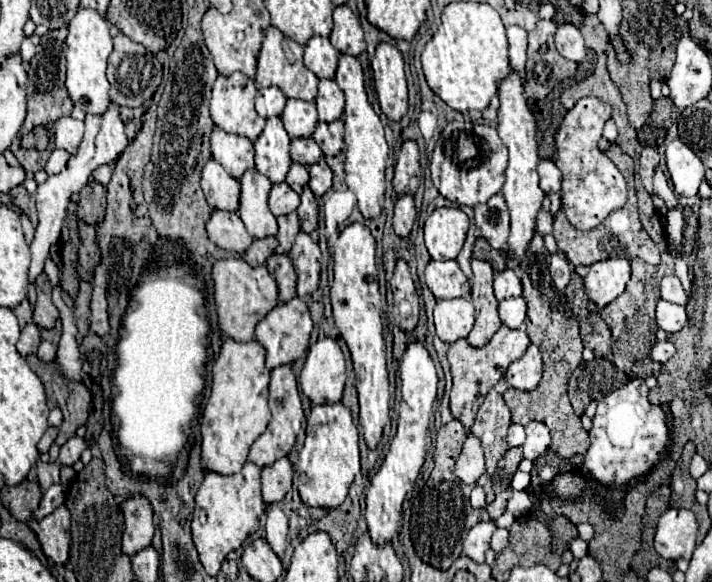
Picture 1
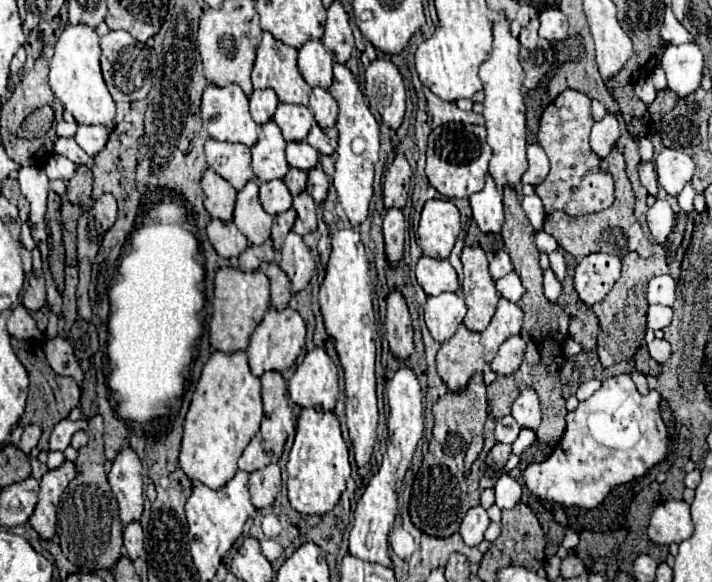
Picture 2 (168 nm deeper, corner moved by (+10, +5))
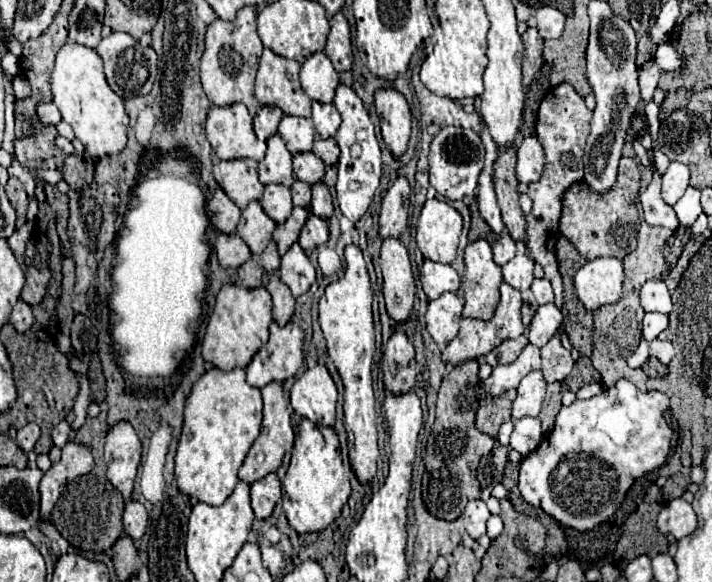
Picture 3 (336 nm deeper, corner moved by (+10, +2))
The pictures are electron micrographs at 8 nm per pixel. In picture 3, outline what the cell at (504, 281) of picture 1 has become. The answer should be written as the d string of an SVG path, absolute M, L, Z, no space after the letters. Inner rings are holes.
M505 231L499 241L493 245L493 259L497 265L505 265L509 259L513 259L517 253L517 243L515 239Z

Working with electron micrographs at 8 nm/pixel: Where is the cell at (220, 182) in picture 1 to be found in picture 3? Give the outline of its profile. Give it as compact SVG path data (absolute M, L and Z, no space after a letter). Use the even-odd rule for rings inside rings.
M217 189L213 197L207 201L207 211L213 227L221 233L235 233L235 227L239 223L241 211L239 207L225 195L223 189Z

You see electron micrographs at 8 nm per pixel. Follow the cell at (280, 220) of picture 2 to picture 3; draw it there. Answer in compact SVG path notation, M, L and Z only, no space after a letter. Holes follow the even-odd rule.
M293 207L293 215L275 229L273 233L273 239L277 241L277 247L279 247L279 255L285 255L287 249L299 239L299 233L305 225L309 217L309 211L303 209L303 207Z

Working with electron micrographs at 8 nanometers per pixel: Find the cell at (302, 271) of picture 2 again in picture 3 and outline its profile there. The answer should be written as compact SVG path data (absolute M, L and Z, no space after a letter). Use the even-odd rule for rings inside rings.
M293 243L291 249L281 257L279 277L291 289L293 297L303 295L315 283L315 267L299 243Z

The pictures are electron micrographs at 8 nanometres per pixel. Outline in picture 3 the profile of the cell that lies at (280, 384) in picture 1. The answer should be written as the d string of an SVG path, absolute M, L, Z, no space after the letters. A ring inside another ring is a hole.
M269 383L261 389L263 395L263 425L261 425L261 435L255 439L253 447L249 449L241 469L239 469L239 479L245 483L255 483L263 479L265 475L273 473L279 469L283 455L294 445L295 432L291 423L291 413L285 403L285 393L279 383Z

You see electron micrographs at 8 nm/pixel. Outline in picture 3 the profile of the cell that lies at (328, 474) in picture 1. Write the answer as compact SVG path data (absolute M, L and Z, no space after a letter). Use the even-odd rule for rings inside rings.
M303 419L283 481L283 511L291 529L295 529L299 535L325 531L341 515L349 495L351 485L343 469L337 433L331 427L321 427L309 419Z

